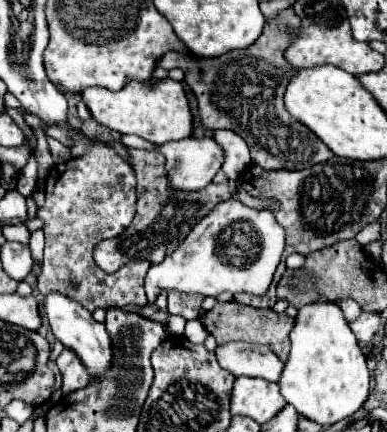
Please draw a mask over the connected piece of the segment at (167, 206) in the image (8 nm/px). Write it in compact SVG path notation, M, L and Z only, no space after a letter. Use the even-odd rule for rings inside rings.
M128 150L130 164L134 168L134 174L138 178L136 194L138 194L138 208L136 216L132 220L132 226L124 230L120 236L102 240L94 248L94 260L96 264L106 272L114 274L118 268L132 260L150 260L152 264L162 262L162 256L166 254L166 244L186 236L190 232L190 226L200 222L218 202L228 200L228 184L208 184L202 190L186 192L186 190L174 190L170 188L170 180L166 174L166 158L164 154L156 150Z

